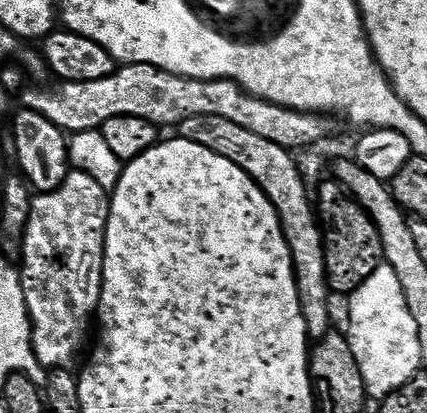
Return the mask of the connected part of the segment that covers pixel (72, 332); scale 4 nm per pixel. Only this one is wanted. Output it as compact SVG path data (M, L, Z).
M75 169L69 170L62 185L53 192L37 194L32 200L30 209L30 221L26 225L26 237L24 238L24 253L18 260L18 270L22 281L22 293L26 297L26 309L32 322L32 348L38 357L41 367L45 369L68 369L73 365L76 354L84 347L84 338L88 335L88 326L93 326L94 316L100 306L100 290L102 289L102 277L104 276L104 238L108 228L108 209L110 206L110 193L98 183L96 177L87 175Z

